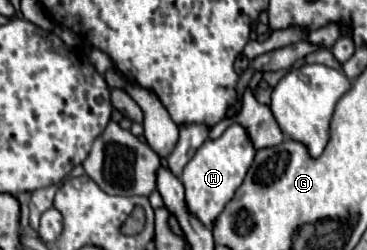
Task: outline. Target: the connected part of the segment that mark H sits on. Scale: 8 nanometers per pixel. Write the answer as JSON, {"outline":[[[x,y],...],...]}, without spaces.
{"outline":[[[236,123],[230,125],[218,139],[214,141],[206,141],[196,155],[186,163],[180,181],[186,189],[186,207],[188,211],[208,229],[212,229],[216,217],[222,213],[222,209],[226,207],[226,203],[234,197],[236,189],[242,185],[244,175],[250,167],[250,163],[254,161],[254,147],[250,143],[250,137],[246,135],[244,127],[238,127]]]}

